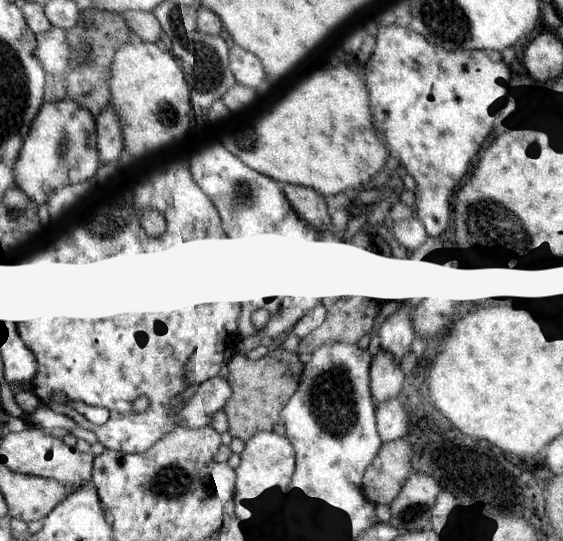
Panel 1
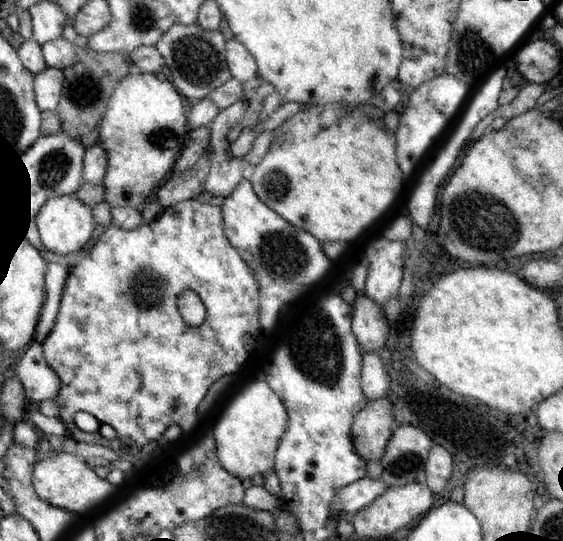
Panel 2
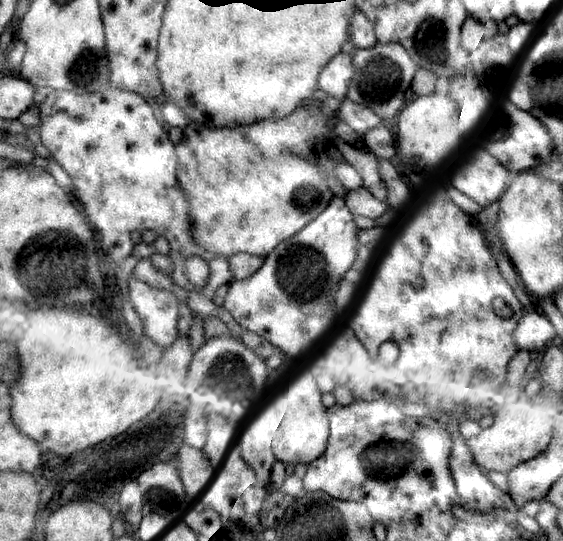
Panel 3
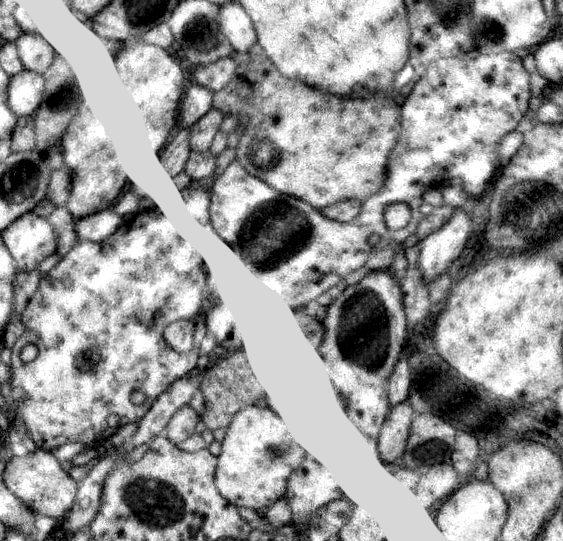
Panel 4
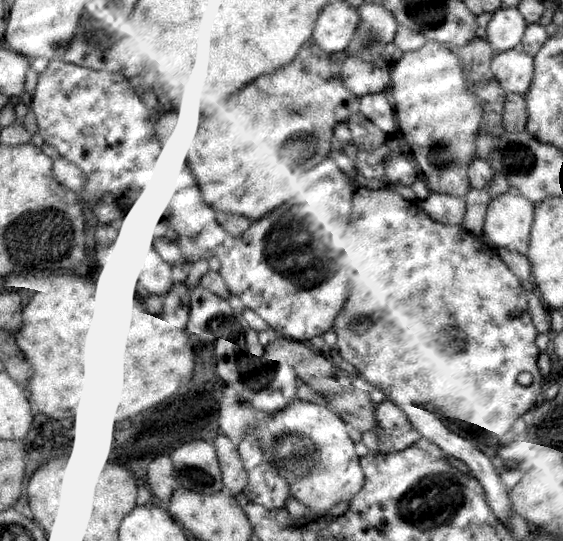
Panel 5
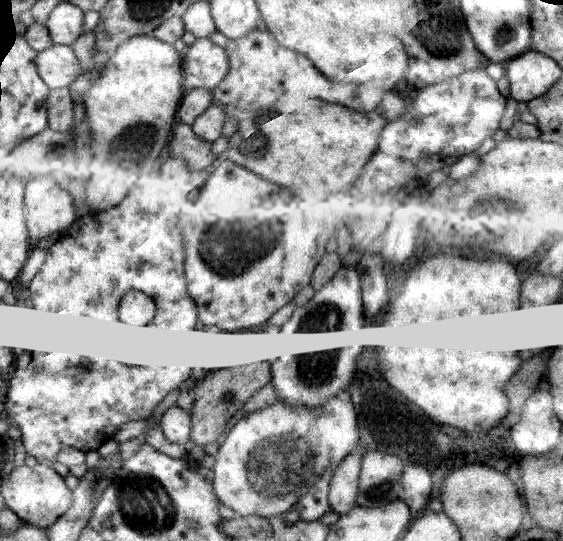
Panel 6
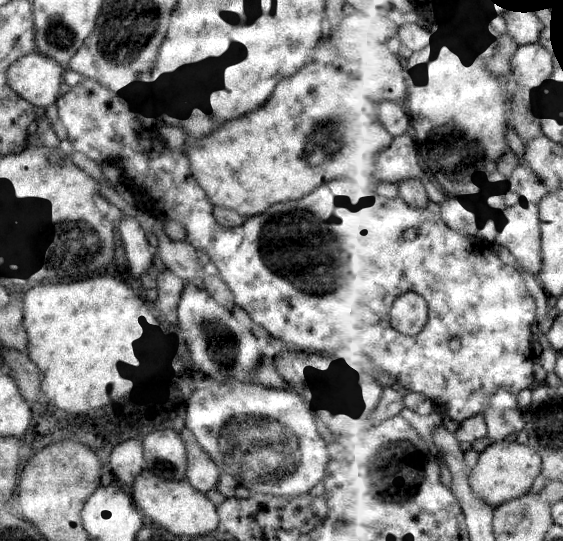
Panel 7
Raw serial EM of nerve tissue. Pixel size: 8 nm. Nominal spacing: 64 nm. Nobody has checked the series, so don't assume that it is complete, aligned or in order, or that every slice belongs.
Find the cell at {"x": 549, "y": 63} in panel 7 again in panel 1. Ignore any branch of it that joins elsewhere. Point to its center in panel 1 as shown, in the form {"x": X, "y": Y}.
{"x": 53, "y": 49}

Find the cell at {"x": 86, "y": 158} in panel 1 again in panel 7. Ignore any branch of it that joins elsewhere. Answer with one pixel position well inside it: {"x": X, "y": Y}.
{"x": 558, "y": 168}

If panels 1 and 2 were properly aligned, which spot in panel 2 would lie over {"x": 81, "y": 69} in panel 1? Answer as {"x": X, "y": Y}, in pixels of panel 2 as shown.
{"x": 79, "y": 107}

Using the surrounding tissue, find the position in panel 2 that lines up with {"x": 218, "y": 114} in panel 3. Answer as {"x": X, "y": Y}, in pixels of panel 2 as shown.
{"x": 348, "y": 101}

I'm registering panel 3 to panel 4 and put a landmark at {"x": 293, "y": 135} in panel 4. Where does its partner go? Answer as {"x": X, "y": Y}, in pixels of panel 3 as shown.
{"x": 279, "y": 174}

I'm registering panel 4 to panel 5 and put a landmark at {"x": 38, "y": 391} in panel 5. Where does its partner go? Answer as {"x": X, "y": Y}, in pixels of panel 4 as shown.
{"x": 542, "y": 374}

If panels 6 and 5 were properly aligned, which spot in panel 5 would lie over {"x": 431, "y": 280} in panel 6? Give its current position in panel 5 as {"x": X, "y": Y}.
{"x": 83, "y": 291}

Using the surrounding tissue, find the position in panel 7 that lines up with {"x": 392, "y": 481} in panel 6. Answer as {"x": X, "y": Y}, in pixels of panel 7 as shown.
{"x": 147, "y": 459}

